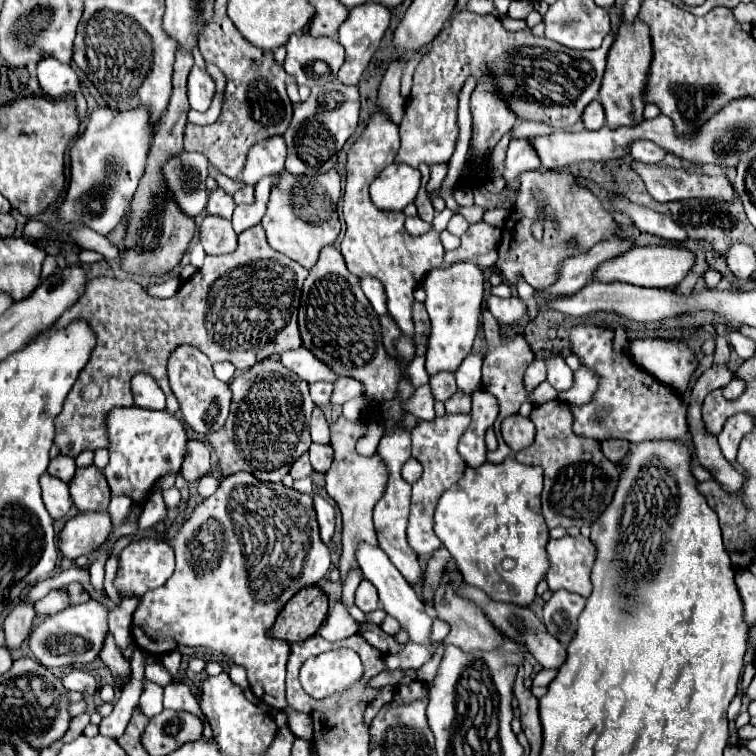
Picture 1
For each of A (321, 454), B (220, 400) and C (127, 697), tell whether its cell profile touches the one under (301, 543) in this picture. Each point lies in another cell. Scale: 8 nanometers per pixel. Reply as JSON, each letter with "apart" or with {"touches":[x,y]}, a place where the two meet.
{"A":"apart","B":"apart","C":{"touches":[141,648]}}

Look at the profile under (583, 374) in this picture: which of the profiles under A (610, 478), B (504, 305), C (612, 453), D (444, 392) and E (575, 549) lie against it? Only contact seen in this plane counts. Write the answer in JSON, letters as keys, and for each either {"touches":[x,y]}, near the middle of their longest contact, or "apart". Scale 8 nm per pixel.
{"A":{"touches":[564,401]},"B":"apart","C":"apart","D":"apart","E":"apart"}

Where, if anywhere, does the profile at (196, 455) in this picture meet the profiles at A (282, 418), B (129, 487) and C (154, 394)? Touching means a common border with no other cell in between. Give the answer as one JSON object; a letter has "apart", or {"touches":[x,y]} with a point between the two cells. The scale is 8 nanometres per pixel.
{"A":{"touches":[209,447]},"B":{"touches":[184,456]},"C":"apart"}

